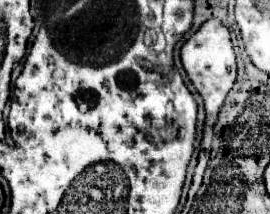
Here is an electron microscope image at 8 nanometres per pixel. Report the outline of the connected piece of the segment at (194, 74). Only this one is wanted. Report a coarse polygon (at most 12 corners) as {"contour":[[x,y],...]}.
{"contour":[[207,20],[181,48],[183,68],[207,110],[195,198],[209,162],[213,124],[237,64],[229,30]]}

